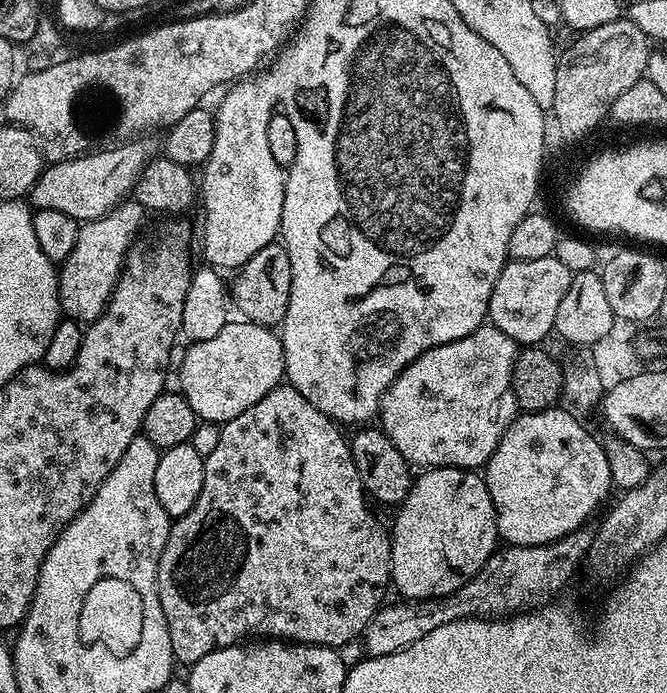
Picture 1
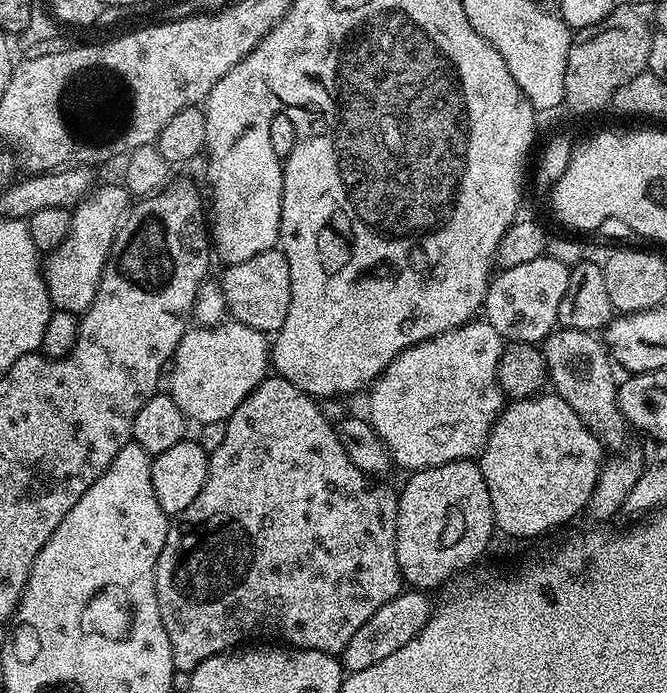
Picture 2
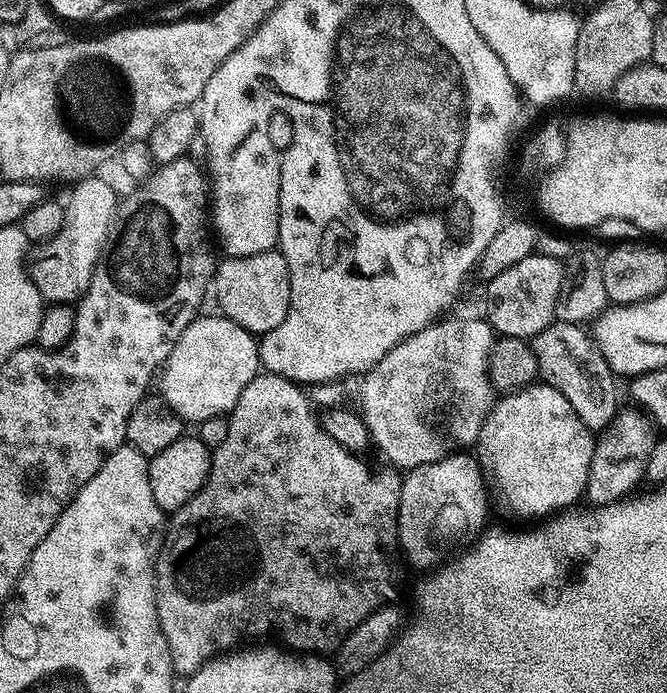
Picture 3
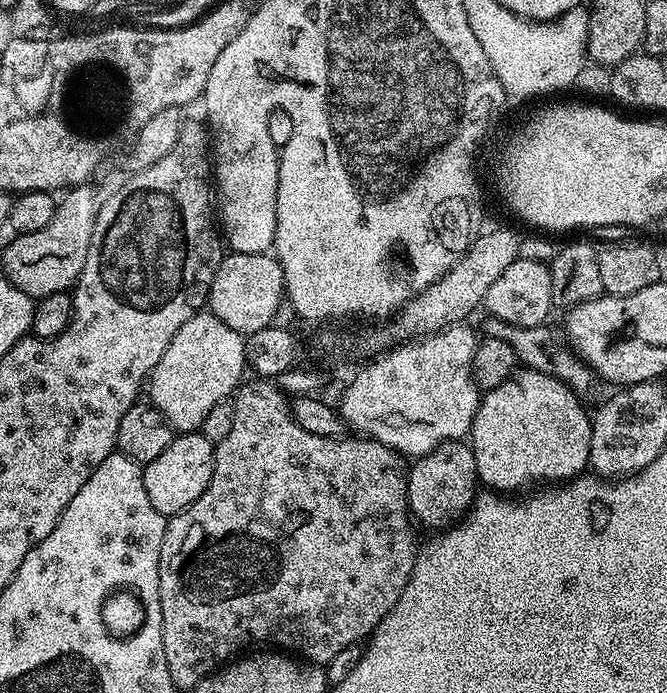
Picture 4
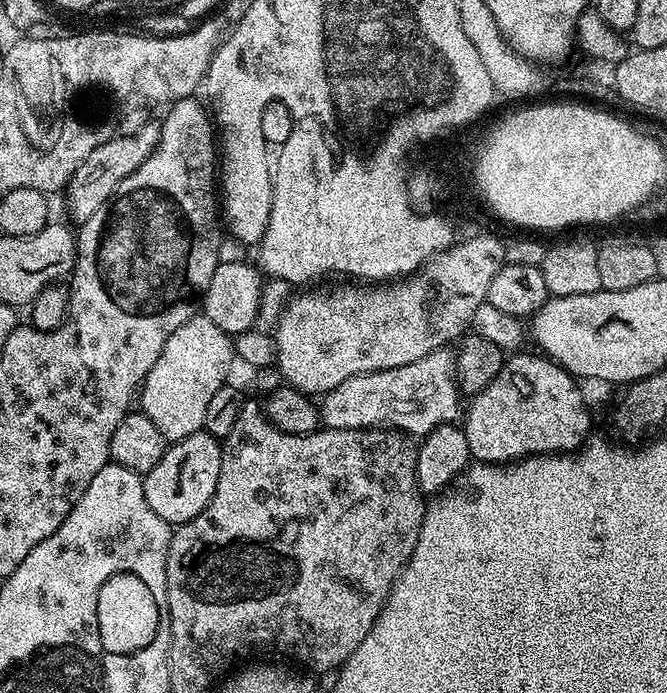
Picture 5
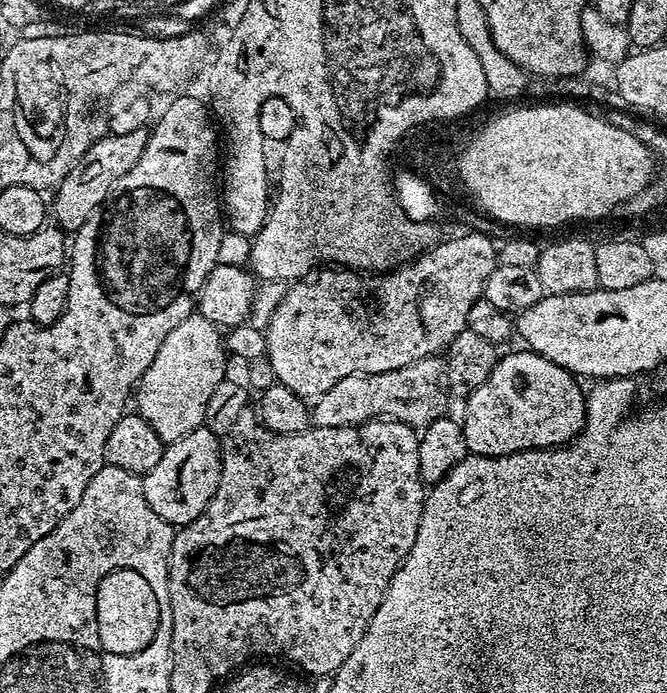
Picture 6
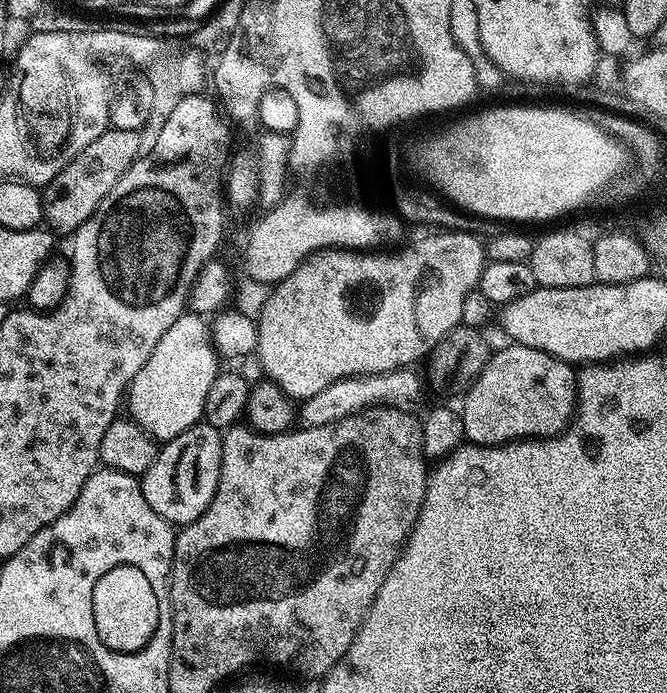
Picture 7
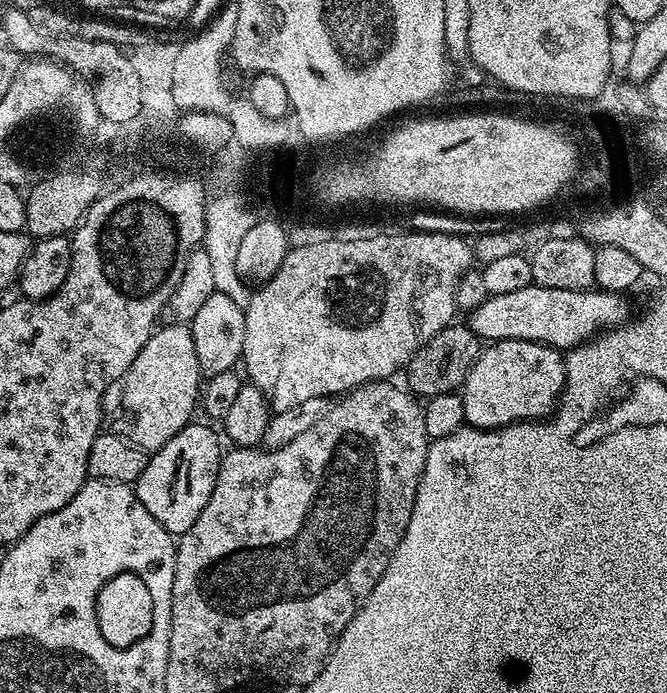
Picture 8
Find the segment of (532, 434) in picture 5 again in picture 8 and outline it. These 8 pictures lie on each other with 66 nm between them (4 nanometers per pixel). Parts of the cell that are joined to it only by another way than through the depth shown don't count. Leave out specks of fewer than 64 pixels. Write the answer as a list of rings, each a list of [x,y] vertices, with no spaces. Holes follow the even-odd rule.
[[[529,340],[489,343],[470,366],[459,393],[464,419],[474,428],[501,428],[523,420],[541,421],[552,415],[564,393],[564,356],[548,344]]]

